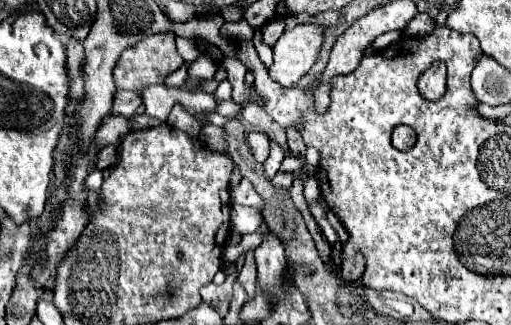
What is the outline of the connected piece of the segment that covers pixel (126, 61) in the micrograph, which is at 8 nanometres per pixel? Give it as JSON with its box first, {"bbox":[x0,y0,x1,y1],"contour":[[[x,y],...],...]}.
{"bbox":[113,32,183,96],"contour":[[[159,32],[159,34],[143,38],[141,42],[125,48],[121,58],[115,64],[113,76],[115,76],[117,88],[133,90],[133,92],[137,92],[141,96],[143,88],[147,88],[151,84],[163,84],[165,78],[171,72],[175,72],[181,64],[183,64],[183,58],[179,56],[179,52],[175,48],[175,34],[173,32]]]}

